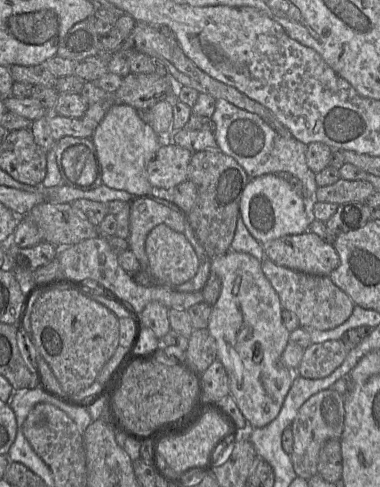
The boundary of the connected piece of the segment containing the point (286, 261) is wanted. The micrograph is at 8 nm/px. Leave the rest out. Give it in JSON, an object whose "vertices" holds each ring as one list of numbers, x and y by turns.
{"vertices":[[306,231,262,244,266,258,275,264,311,275,329,276,340,263,334,246]]}

